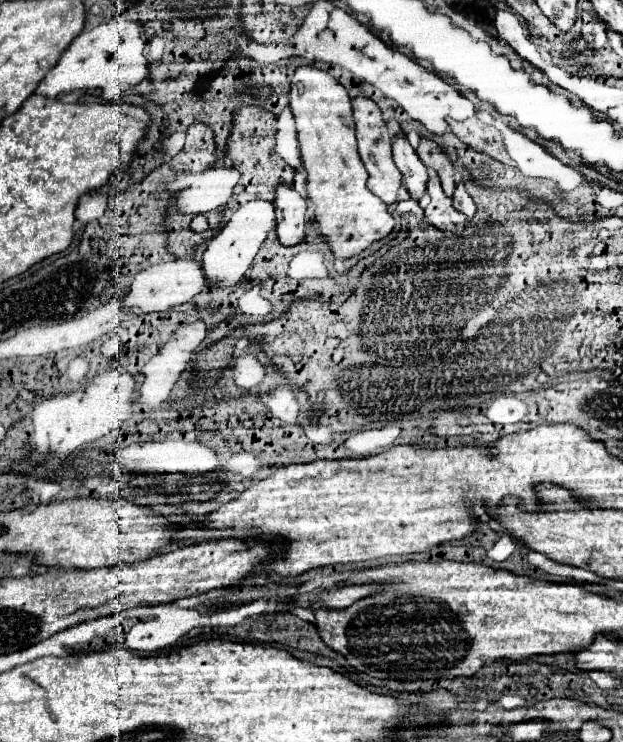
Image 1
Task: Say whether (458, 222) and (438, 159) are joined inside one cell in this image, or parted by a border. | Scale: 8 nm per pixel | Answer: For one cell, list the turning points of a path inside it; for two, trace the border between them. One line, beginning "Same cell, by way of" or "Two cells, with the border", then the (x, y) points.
Two cells, with the border (432, 172), (437, 173), (437, 175), (439, 176), (439, 181), (442, 185), (442, 190), (445, 190), (445, 193), (448, 196), (452, 197)

